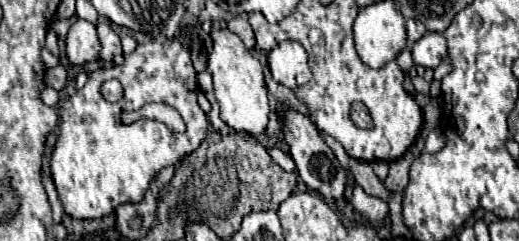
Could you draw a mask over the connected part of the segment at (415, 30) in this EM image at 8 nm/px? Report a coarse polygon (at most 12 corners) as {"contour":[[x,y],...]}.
{"contour":[[407,19],[409,45],[427,31],[421,21]]}

